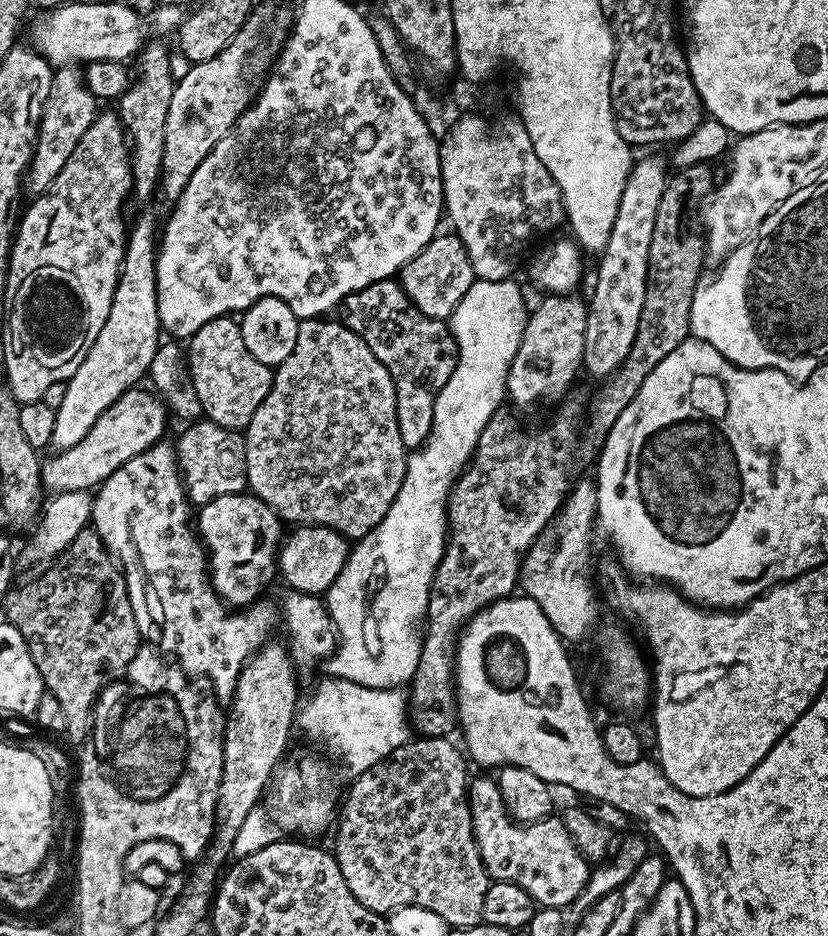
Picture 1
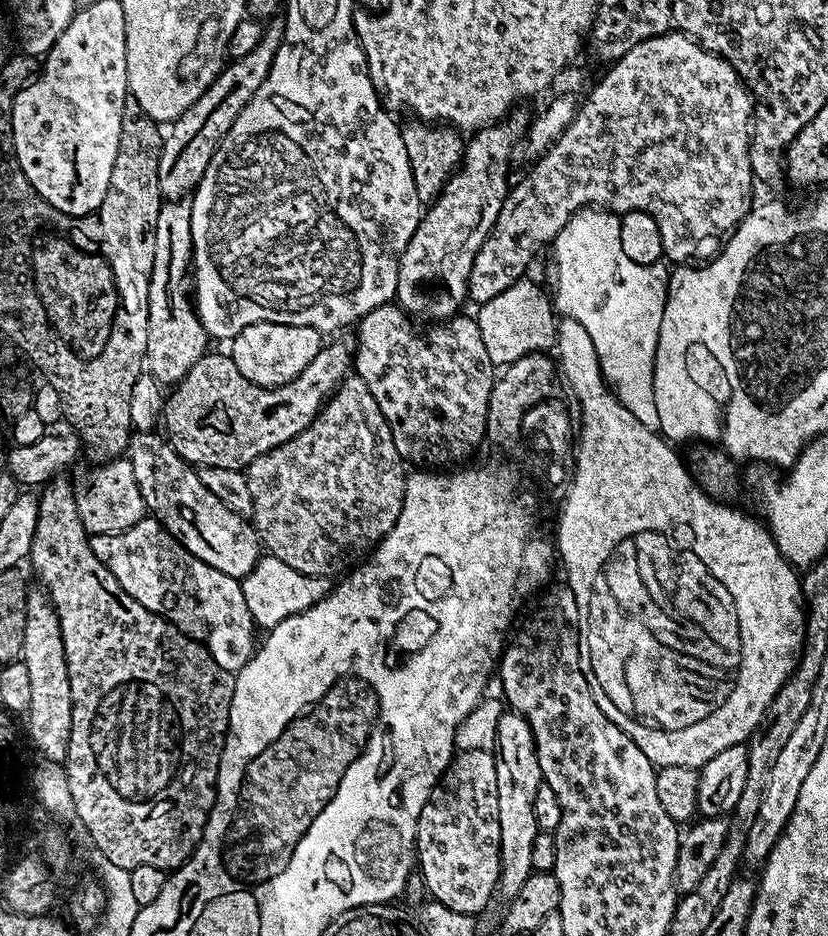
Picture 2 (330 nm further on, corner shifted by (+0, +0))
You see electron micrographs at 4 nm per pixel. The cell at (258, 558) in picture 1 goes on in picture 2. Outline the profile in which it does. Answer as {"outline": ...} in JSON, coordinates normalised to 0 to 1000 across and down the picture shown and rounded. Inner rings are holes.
{"outline":[[[185,553],[169,556],[157,562],[157,566],[111,573],[110,579],[118,600],[123,600],[123,605],[128,605],[128,609],[133,609],[138,618],[143,618],[143,626],[147,626],[147,630],[152,630],[152,635],[157,635],[162,643],[171,643],[176,652],[191,656],[209,671],[223,675],[232,684],[238,684],[256,700],[258,707],[268,712],[268,716],[284,720],[295,715],[297,707],[302,707],[312,691],[312,684],[304,681],[304,657],[297,647],[289,620],[258,609],[257,605],[251,605],[244,597],[237,596]]]}

